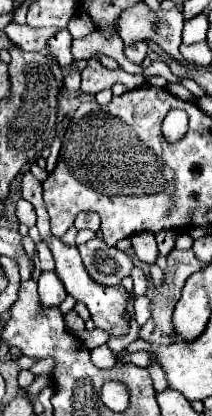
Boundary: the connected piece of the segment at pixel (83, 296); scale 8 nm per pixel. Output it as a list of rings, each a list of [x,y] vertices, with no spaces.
[[[50,236],[48,248],[50,248],[52,254],[54,254],[56,274],[58,274],[58,278],[62,280],[66,292],[68,292],[70,296],[74,296],[78,302],[84,302],[84,304],[88,306],[88,310],[90,310],[90,314],[92,314],[92,322],[96,324],[96,328],[108,332],[108,336],[124,336],[124,334],[128,334],[128,330],[130,330],[130,318],[132,318],[132,312],[130,312],[128,304],[134,300],[134,294],[128,292],[122,284],[102,286],[102,284],[94,282],[94,280],[86,274],[76,246],[66,246],[66,244],[60,242],[56,236]]]

